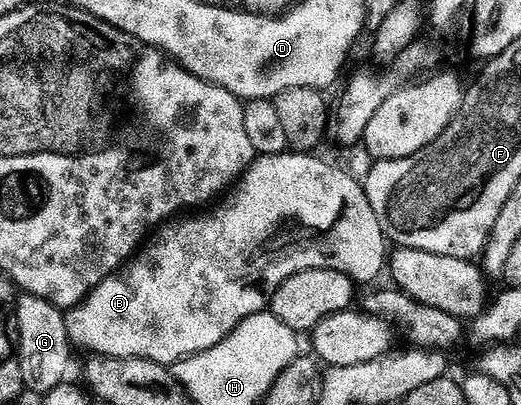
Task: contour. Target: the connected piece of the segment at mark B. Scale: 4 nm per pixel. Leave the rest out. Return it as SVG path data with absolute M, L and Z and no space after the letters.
M286 152L284 154L267 154L258 157L253 165L248 167L245 173L241 175L236 185L228 191L227 197L224 199L226 202L222 206L214 205L209 208L214 208L214 210L206 209L204 212L194 213L197 214L194 218L178 217L176 220L164 223L152 235L148 245L132 261L122 266L116 274L113 274L107 280L103 280L103 284L96 286L85 297L84 302L80 302L68 311L65 323L67 324L69 339L73 341L74 347L86 346L90 350L88 353L93 356L142 358L143 360L158 362L161 366L172 367L178 362L185 361L192 354L198 354L207 348L215 348L215 344L223 341L243 320L262 313L270 305L273 295L277 293L283 283L291 280L291 276L295 276L299 272L342 270L359 284L361 282L371 282L379 277L381 273L385 274L387 270L387 252L385 254L385 230L381 227L382 215L371 204L362 179L360 177L358 179L352 178L347 171L340 170L337 166L328 166L327 163L320 162L319 159L313 157L317 156L309 152Z

